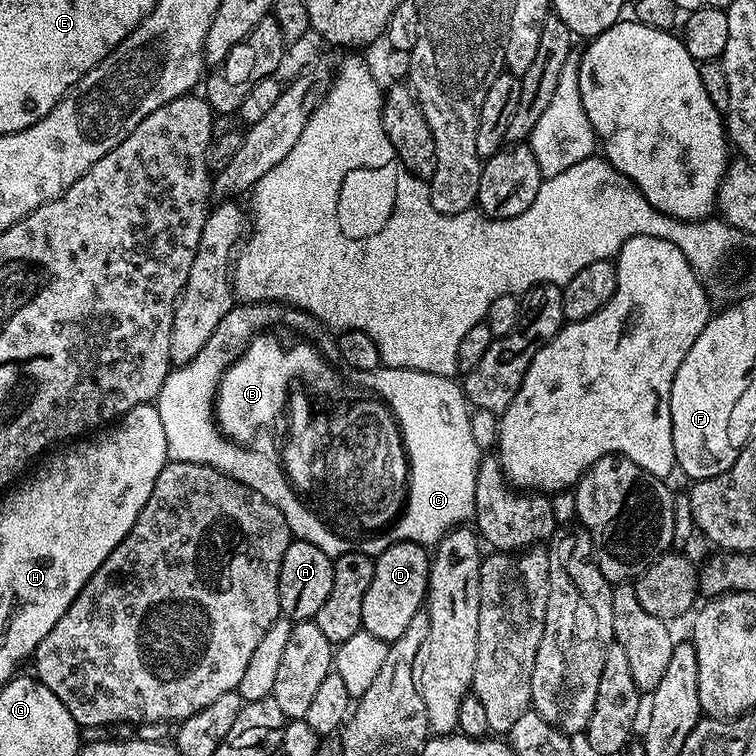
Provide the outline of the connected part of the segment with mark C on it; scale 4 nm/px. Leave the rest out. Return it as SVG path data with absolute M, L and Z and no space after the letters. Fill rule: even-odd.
M409 368L364 372L358 378L364 384L378 386L379 392L383 392L395 406L397 416L402 417L406 436L409 436L406 438L406 450L411 455L412 476L408 481L414 490L411 508L407 508L400 528L392 532L391 536L384 536L374 542L361 539L359 551L375 558L400 540L413 540L416 544L435 546L447 532L467 525L476 514L474 486L482 451L480 452L480 444L472 433L473 413L466 403L463 387L447 376Z

